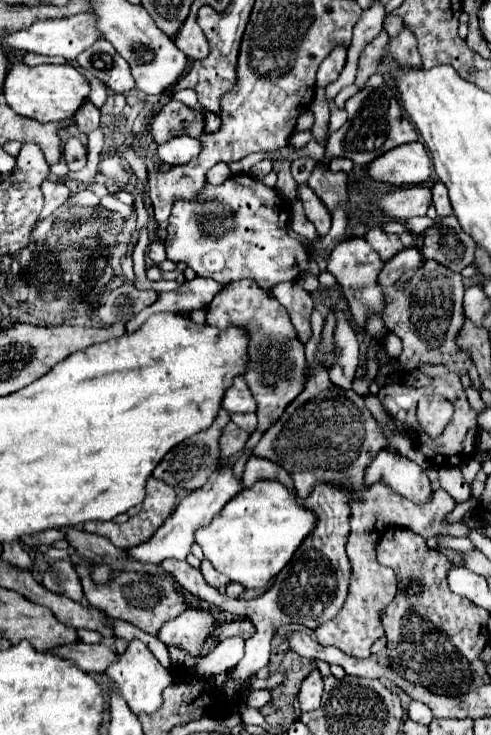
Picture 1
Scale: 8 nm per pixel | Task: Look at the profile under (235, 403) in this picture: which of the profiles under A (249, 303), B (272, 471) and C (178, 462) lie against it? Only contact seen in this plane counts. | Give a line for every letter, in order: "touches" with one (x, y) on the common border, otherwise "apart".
A: touches (251, 392)
B: apart
C: touches (226, 409)

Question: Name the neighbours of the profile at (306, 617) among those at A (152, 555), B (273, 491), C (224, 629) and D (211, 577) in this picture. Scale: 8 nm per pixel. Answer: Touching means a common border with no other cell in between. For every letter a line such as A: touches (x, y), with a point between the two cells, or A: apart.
A: touches (173, 559)
B: touches (298, 545)
C: touches (250, 620)
D: touches (206, 581)

